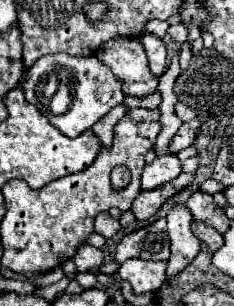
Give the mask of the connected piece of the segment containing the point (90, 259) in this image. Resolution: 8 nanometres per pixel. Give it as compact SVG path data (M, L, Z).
M82 245L73 257L77 272L87 272L91 268L99 268L104 264L101 249L91 245Z

